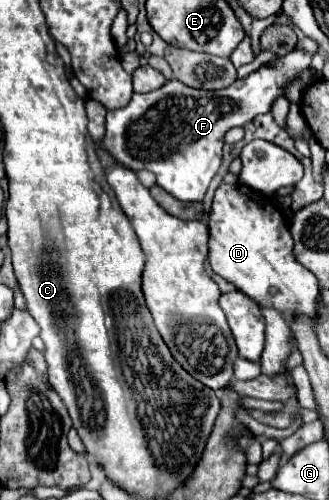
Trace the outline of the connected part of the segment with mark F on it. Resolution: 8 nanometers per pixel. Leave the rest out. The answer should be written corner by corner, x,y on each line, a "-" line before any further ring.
291,51
285,57
279,57
277,61
269,63
269,67
261,67
259,71
251,73
245,79
237,79
231,87
219,89
219,91
203,91
193,89
179,79
169,79
163,87
149,91
149,93
133,93
131,101
125,107
113,109
107,113
105,123
105,139
103,147
115,155
119,163
123,163
129,169
147,169
155,173
157,185
161,185
165,191
169,191
179,201
203,201
203,195
215,177
219,165
221,165
221,153
223,153
223,137
231,127
247,125
257,115
267,113
277,97
283,95
285,83
289,83
299,71
307,69
311,63
311,53
307,51

